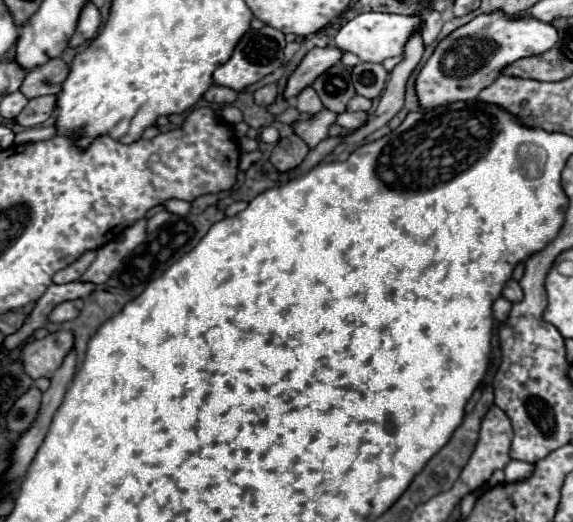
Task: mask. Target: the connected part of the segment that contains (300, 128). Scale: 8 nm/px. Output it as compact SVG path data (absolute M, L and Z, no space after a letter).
M323 109L321 113L315 113L311 119L301 119L291 125L293 133L299 135L309 147L315 147L319 141L323 141L329 135L329 127L333 125L333 111Z

